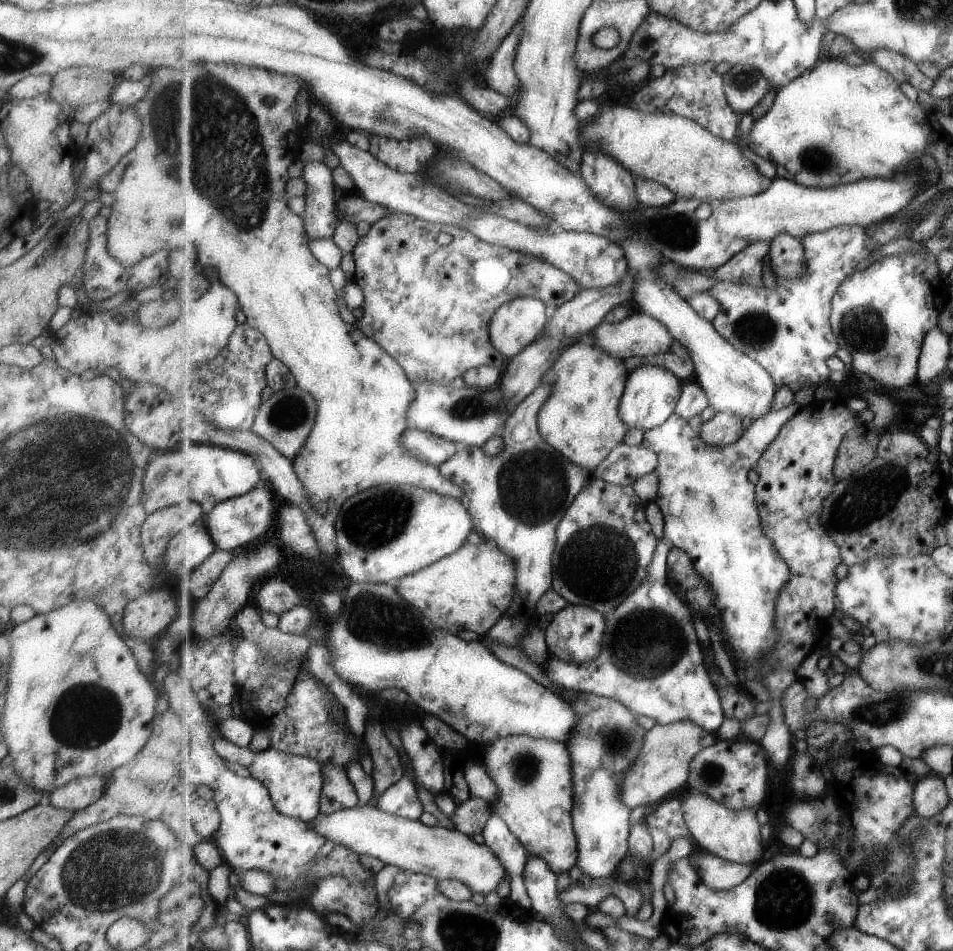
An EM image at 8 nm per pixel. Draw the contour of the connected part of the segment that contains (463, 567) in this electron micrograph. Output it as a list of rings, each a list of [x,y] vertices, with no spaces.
[[[483,540],[478,545],[465,543],[453,554],[419,572],[404,576],[399,582],[395,582],[394,586],[406,603],[409,603],[411,607],[417,607],[419,611],[426,614],[426,617],[443,632],[449,631],[459,636],[463,632],[473,631],[485,639],[491,628],[506,614],[514,599],[517,571],[513,559],[506,552],[503,552],[497,545],[491,545],[487,540]]]

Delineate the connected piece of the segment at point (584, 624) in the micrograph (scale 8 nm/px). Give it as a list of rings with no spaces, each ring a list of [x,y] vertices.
[[[569,605],[554,615],[553,622],[546,628],[546,641],[550,652],[570,661],[585,662],[594,659],[601,650],[605,636],[605,616],[594,608]]]

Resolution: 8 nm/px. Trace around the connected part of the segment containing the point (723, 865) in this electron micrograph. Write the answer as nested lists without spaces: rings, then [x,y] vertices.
[[[702,848],[693,852],[692,856],[697,858],[696,868],[704,883],[709,885],[709,888],[723,892],[747,880],[756,867],[729,862]]]

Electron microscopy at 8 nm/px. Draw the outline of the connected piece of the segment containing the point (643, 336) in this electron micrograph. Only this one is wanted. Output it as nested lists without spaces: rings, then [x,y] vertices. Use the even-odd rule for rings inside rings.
[[[632,313],[618,323],[602,322],[593,330],[594,342],[601,350],[611,353],[617,358],[631,359],[633,357],[655,358],[665,353],[671,353],[671,348],[677,342],[676,336],[654,316],[649,313]]]

